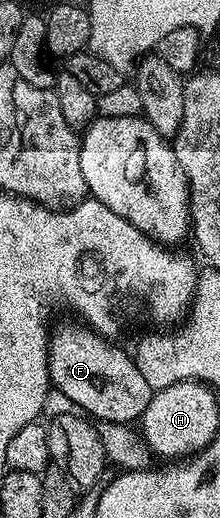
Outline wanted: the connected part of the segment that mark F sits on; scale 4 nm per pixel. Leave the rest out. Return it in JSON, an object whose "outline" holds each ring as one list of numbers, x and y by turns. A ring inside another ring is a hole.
{"outline":[[76,323,77,325,65,325,62,329,54,328,49,338,49,380,52,388,58,389,68,396,74,403,79,403,80,407,83,407,83,411,90,418,96,419,97,421,114,421,115,423,133,423,140,418,143,411,147,411,147,403,151,403,153,398,154,389,148,386,147,379,143,376,142,372,137,368,134,358,124,353,119,346,113,345,114,343,110,338,103,337,101,334,96,333,93,329,89,328,84,323]]}

